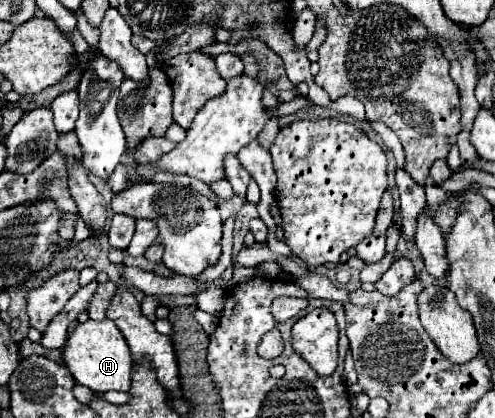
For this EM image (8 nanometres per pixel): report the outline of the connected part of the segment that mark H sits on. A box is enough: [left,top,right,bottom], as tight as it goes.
[62,319,132,393]

